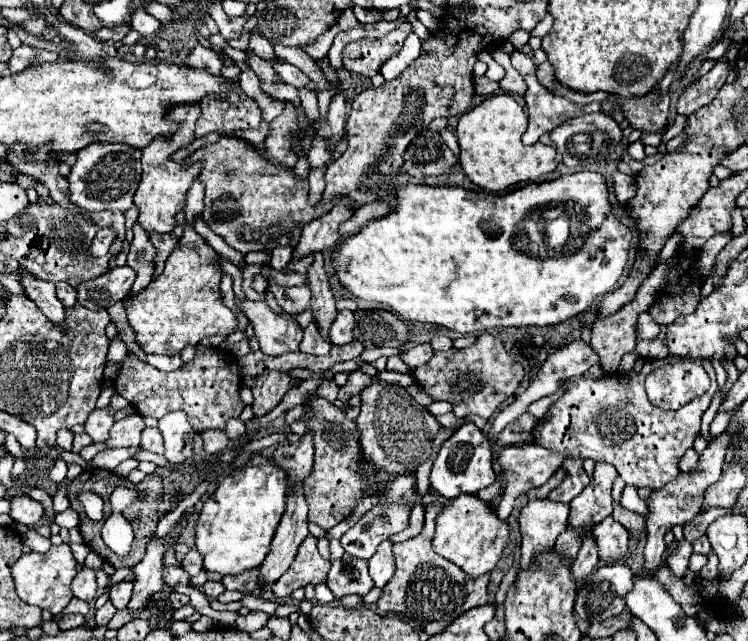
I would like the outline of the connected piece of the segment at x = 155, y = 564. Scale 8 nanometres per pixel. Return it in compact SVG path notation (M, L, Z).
M155 536L149 538L145 558L133 568L133 574L135 574L137 580L135 580L135 590L133 590L131 602L129 602L129 606L127 606L131 612L147 608L149 598L165 586L165 584L161 582L163 554L165 554L165 548L163 548L161 540L157 540Z

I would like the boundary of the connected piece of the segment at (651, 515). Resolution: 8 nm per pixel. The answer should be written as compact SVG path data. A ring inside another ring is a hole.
M723 432L721 436L715 438L715 442L711 442L701 452L699 466L693 472L687 472L687 474L681 472L675 480L671 480L663 488L651 492L651 496L647 500L647 518L645 518L645 522L647 522L647 546L645 546L643 572L655 572L657 566L661 564L661 558L665 552L665 542L663 542L665 532L671 530L675 524L685 524L687 520L693 520L693 516L701 510L703 492L707 490L707 486L717 482L721 476L721 466L723 466L723 458L725 458L725 440L729 440L729 436L725 436L725 432Z

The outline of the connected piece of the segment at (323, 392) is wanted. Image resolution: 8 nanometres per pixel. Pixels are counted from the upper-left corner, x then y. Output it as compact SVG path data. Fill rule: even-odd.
M331 380L331 382L323 382L323 384L319 386L319 390L315 392L315 396L323 396L325 400L333 402L333 400L337 400L337 392L339 392L339 388L337 388L335 380Z

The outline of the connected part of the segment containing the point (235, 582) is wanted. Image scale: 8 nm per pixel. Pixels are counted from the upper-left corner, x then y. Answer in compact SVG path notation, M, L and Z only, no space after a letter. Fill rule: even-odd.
M257 568L237 574L237 576L223 576L223 586L225 590L239 590L239 592L249 592L251 596L259 596L261 588L257 588Z

